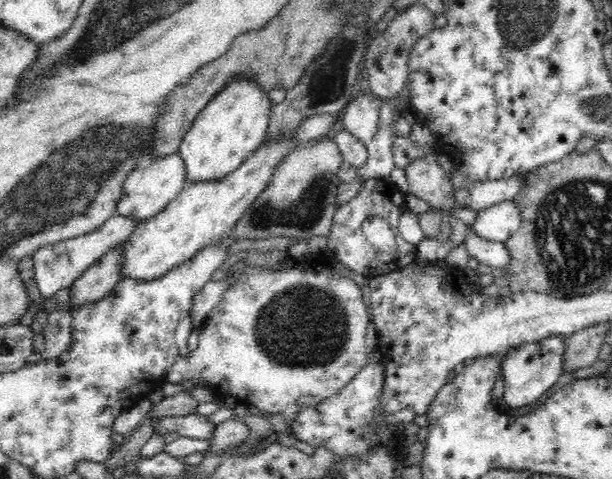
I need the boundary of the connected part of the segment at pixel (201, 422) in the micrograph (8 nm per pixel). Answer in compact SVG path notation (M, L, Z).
M196 411L183 417L159 419L153 425L153 433L163 436L169 431L176 431L176 434L181 437L210 440L213 437L215 428L216 426L209 422L207 416Z

